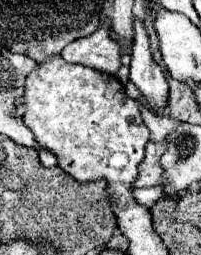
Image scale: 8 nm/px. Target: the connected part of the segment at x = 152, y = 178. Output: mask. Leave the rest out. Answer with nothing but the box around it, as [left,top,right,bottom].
[135,141,165,187]

